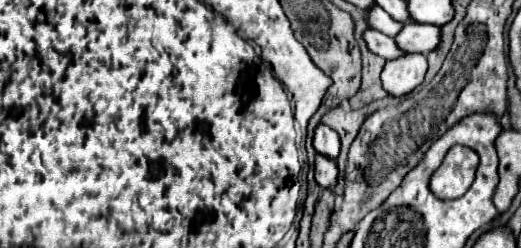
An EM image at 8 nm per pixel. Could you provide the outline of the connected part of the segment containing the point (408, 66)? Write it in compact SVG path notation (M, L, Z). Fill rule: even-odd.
M404 54L404 58L388 60L382 70L382 86L388 94L402 96L422 84L426 74L424 54Z

